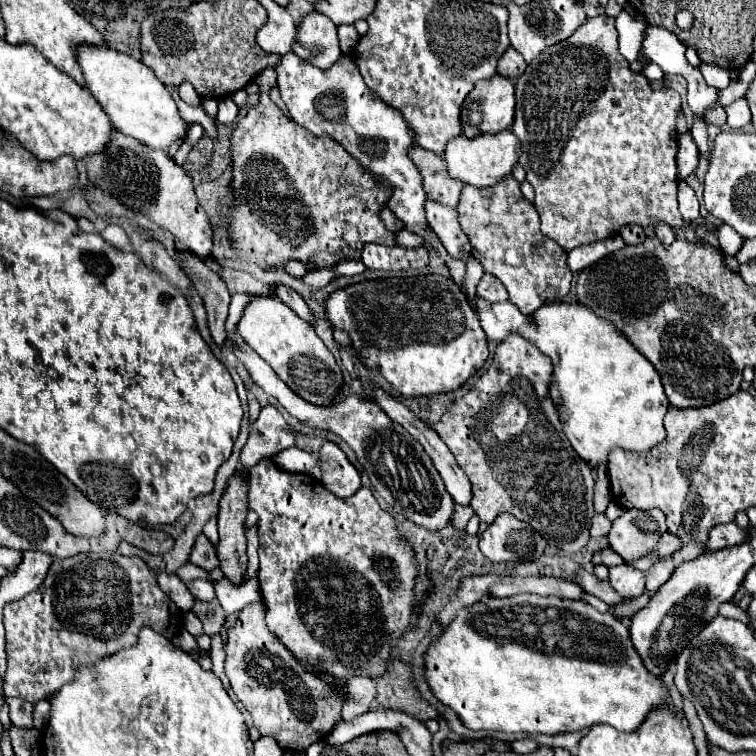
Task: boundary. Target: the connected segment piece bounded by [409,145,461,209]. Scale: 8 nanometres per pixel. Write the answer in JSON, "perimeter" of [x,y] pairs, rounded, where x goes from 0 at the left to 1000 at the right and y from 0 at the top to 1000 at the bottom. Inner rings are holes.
{"perimeter":[[[552,192],[541,197],[541,208],[560,231],[560,247],[565,261],[602,276],[610,261],[610,239],[594,231],[594,226],[589,224],[589,210]]]}

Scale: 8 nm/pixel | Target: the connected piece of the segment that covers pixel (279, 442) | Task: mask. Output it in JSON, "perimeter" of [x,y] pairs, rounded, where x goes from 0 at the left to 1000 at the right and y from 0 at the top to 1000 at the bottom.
{"perimeter":[[[353,536],[332,560],[327,586],[319,597],[319,620],[329,623],[345,604],[361,604],[366,597],[382,591],[390,591],[390,573],[382,567],[374,549],[361,536]]]}

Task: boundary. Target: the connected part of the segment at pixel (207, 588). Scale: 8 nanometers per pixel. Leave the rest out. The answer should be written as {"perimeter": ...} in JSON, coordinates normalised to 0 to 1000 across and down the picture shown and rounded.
{"perimeter":[[[261,766],[261,769],[250,771],[250,782],[255,784],[255,790],[258,790],[258,792],[271,795],[271,798],[276,798],[276,795],[282,795],[282,792],[284,792],[282,771],[274,771],[274,769],[269,769],[269,766]]]}

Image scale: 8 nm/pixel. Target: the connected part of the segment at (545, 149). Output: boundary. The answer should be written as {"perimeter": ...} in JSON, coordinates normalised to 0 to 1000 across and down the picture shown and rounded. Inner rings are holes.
{"perimeter":[[[792,20],[792,22],[776,25],[753,52],[721,65],[713,75],[708,75],[697,86],[694,97],[684,104],[681,120],[684,120],[684,126],[681,126],[684,142],[681,142],[681,160],[679,160],[676,171],[689,187],[687,218],[694,224],[697,239],[708,250],[705,271],[716,287],[716,306],[724,313],[737,319],[747,332],[755,332],[758,327],[769,327],[769,324],[779,324],[787,319],[806,316],[806,313],[816,311],[824,298],[832,298],[832,295],[845,295],[851,303],[866,300],[869,295],[880,295],[890,303],[898,303],[903,298],[903,287],[896,276],[898,237],[896,237],[896,173],[893,173],[896,152],[901,147],[901,128],[896,120],[890,120],[885,115],[877,115],[872,120],[861,118],[861,112],[853,102],[843,99],[832,91],[829,78],[819,70],[819,46],[816,46],[811,22]]]}

